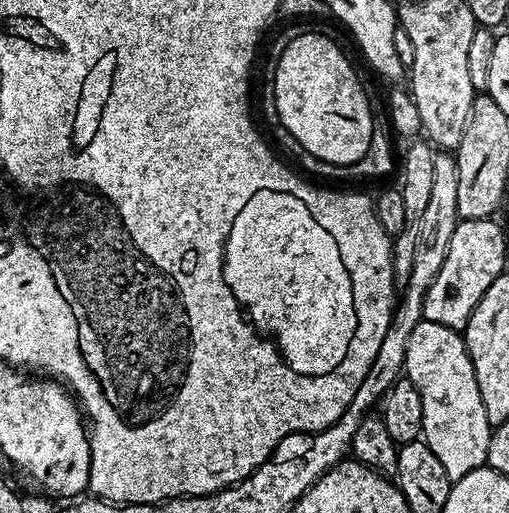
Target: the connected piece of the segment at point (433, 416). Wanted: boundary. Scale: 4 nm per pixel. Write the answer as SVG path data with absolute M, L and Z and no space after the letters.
M421 319L419 326L411 330L411 338L407 338L403 372L419 390L419 398L423 398L423 439L427 446L431 446L431 454L439 458L443 470L447 470L449 481L463 478L476 468L486 467L491 425L487 422L487 410L483 410L483 398L479 398L479 382L475 382L475 370L465 349L464 335L456 328L439 326L439 322Z

